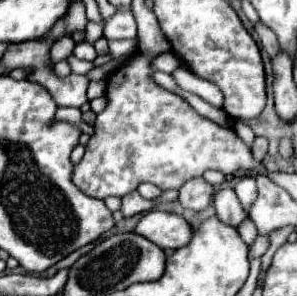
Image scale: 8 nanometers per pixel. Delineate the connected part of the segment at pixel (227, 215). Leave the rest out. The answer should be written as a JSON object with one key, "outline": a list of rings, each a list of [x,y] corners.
{"outline":[[[230,187],[214,193],[214,207],[216,207],[216,215],[220,217],[220,221],[234,225],[234,227],[238,227],[242,223],[242,219],[246,217],[234,189],[230,189]]]}

